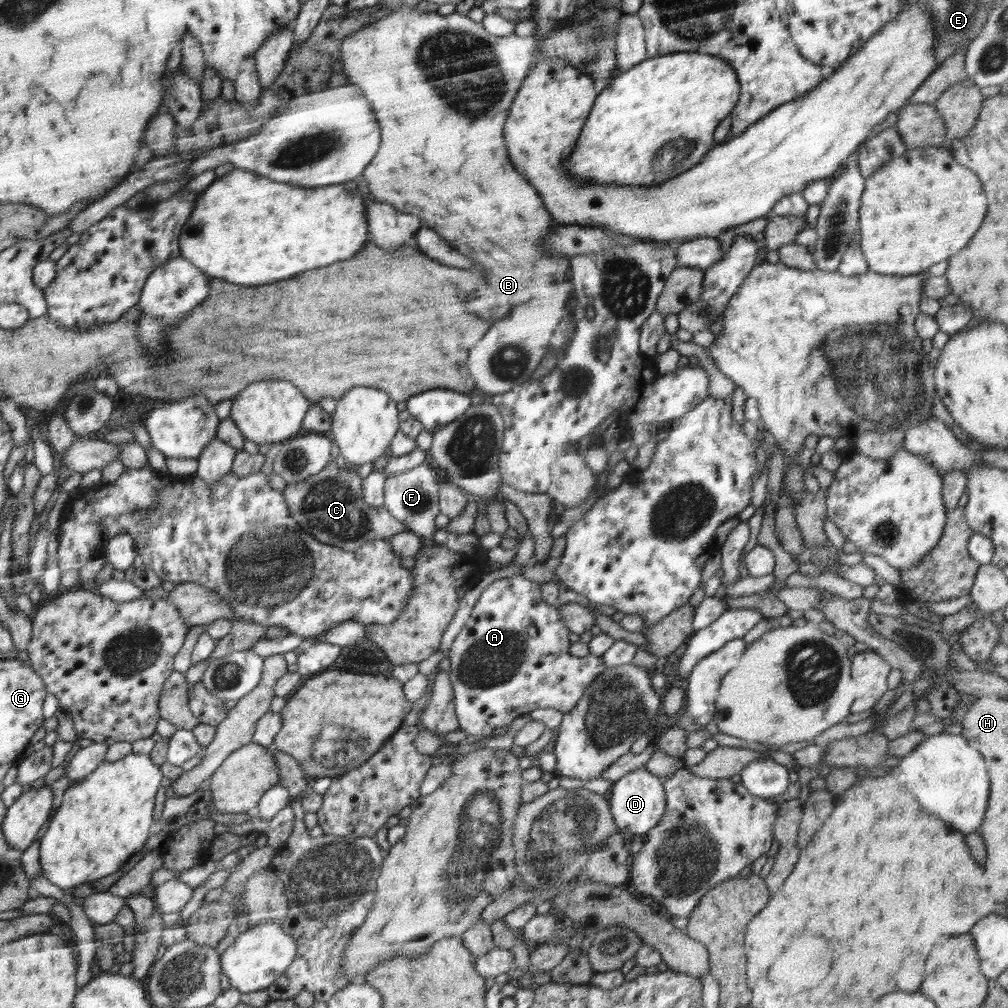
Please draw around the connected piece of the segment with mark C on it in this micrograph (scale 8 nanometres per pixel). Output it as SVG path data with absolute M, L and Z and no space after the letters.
M330 461L324 470L306 481L287 484L282 495L291 508L291 516L306 533L316 541L345 551L358 550L372 540L389 539L399 532L411 531L383 506L369 506L362 499L361 484L362 479L354 469L345 471Z

